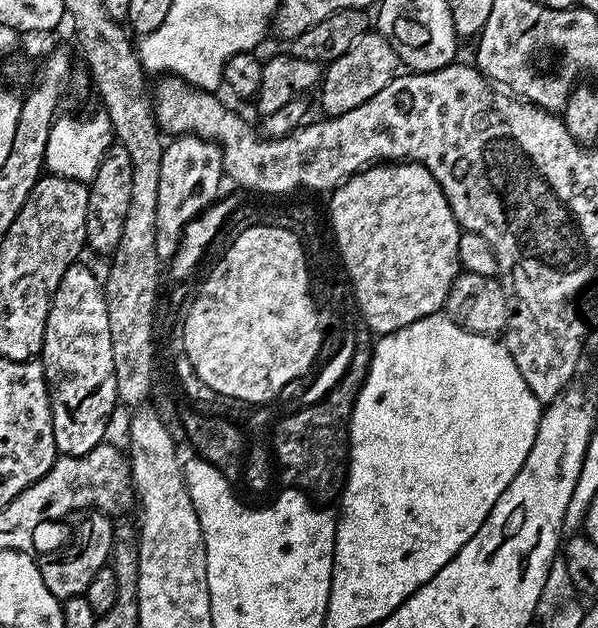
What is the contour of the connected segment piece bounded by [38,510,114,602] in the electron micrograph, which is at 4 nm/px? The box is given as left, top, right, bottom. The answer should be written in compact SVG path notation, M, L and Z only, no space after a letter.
M95 510L85 511L80 518L68 544L46 553L38 560L42 582L46 582L46 590L50 590L50 594L54 594L54 598L61 602L82 596L90 586L90 581L94 579L94 574L98 574L98 570L109 563L112 554L114 524L108 521L111 519L105 513Z

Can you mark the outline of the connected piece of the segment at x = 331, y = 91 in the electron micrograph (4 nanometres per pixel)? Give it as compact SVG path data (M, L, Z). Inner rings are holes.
M375 30L363 32L346 54L323 69L322 83L318 88L320 108L324 111L321 113L325 117L341 116L346 110L354 110L354 106L362 106L362 102L374 98L374 94L378 94L378 90L382 90L382 86L389 84L397 74L398 61L392 41Z

